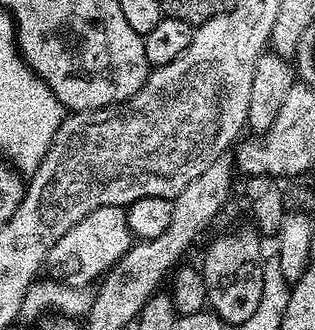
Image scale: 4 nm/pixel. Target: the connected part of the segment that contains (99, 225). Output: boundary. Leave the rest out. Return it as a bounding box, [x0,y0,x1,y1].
[46,206,133,288]

